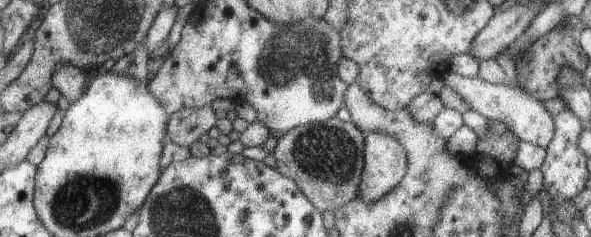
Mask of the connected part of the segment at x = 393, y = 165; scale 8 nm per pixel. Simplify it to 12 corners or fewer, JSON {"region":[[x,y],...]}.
{"region":[[367,132],[357,199],[381,200],[401,183],[408,153],[397,138]]}

